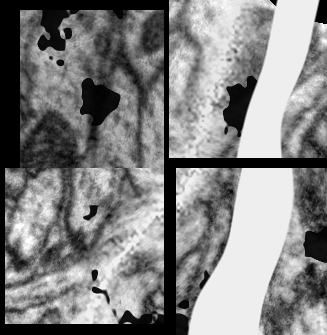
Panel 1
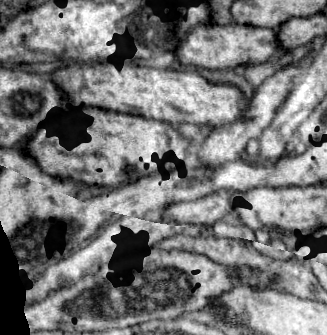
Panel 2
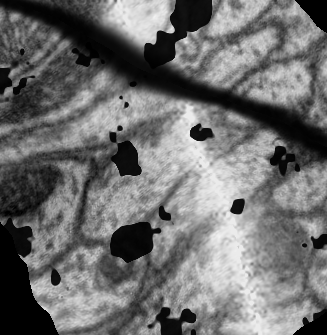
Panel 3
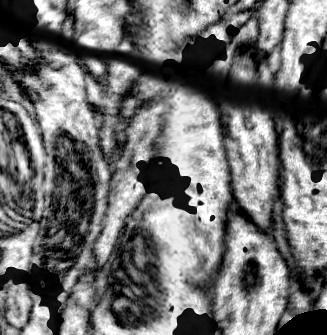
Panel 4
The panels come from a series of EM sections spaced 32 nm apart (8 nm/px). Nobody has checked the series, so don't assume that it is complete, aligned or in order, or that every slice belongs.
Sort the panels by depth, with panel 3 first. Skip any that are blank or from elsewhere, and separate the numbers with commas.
3, 2, 1, 4

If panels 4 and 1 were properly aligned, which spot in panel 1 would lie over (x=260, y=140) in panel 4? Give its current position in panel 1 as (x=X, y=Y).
(x=109, y=149)

